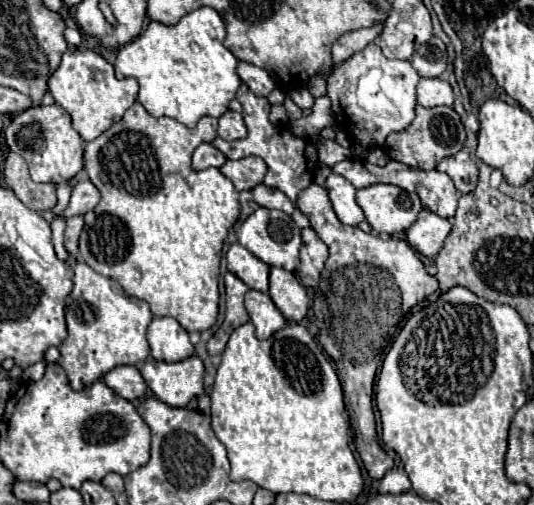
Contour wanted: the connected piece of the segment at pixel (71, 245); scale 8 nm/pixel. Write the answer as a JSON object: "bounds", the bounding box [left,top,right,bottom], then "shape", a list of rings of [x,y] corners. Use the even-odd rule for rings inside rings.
{"bounds":[65,215,83,257],"shape":[[[75,215],[75,217],[67,219],[67,227],[65,227],[65,249],[67,249],[73,257],[79,255],[79,251],[77,251],[77,241],[79,241],[81,229],[83,229],[83,215]]]}

